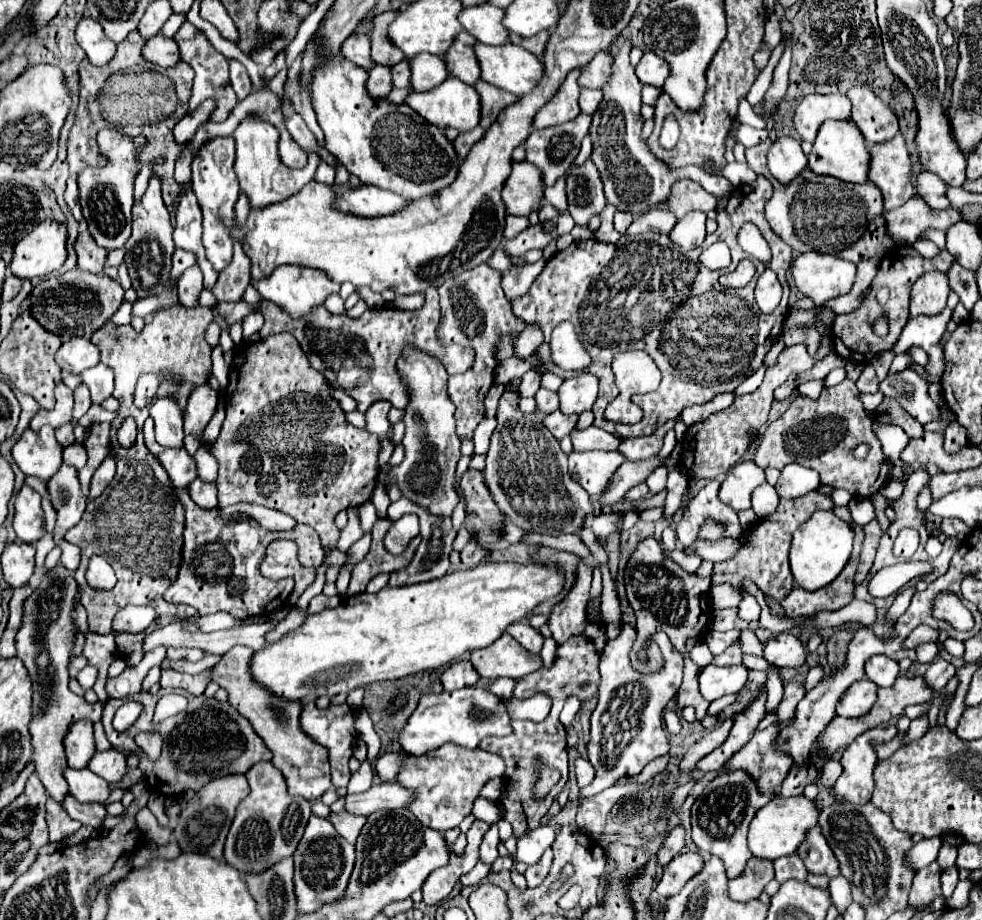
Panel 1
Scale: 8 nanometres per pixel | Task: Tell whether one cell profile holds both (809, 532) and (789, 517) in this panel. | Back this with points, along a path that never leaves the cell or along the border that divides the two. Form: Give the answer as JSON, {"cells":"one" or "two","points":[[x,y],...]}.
{"cells":"two","points":[[796,585],[789,564],[789,552],[793,534],[798,527],[801,527],[810,519],[814,511],[833,510]]}

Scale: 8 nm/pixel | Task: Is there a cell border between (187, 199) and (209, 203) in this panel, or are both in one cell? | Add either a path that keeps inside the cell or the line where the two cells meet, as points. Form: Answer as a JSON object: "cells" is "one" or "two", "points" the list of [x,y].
{"cells":"two","points":[[190,186],[196,194],[203,215],[203,244],[206,257],[214,266],[214,269],[219,272]]}

